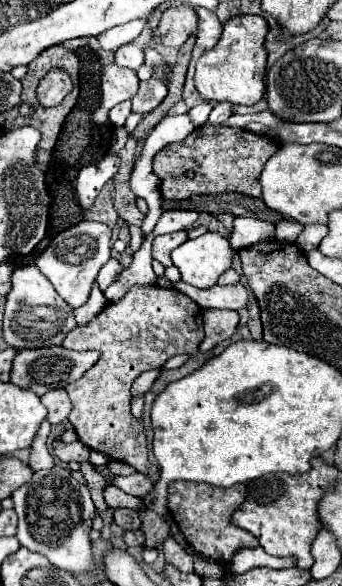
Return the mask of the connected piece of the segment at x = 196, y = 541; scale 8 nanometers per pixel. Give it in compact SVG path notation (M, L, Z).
M173 480L169 484L169 510L183 530L187 542L203 556L209 556L221 564L227 564L231 556L241 548L254 548L259 541L247 530L237 528L231 522L233 512L245 502L247 488L245 484L235 484L231 488L213 486L207 482L189 482L189 480Z

